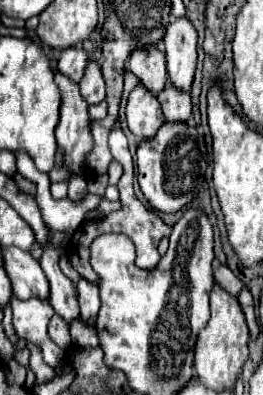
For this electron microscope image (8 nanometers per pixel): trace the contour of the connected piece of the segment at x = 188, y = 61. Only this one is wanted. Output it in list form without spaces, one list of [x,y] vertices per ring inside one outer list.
[[[174,18],[164,28],[166,66],[170,82],[180,90],[190,90],[196,68],[196,28],[188,18]]]

